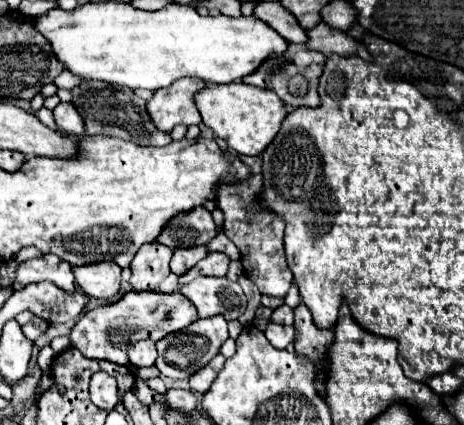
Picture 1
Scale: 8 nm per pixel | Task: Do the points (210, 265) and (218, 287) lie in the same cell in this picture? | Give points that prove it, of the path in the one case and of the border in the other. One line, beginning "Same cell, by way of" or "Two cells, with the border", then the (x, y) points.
Two cells, with the border (179, 290), (180, 287), (183, 287), (183, 284), (188, 284), (196, 275), (214, 277), (227, 275)

